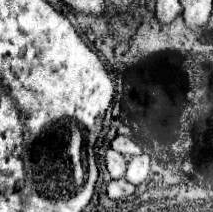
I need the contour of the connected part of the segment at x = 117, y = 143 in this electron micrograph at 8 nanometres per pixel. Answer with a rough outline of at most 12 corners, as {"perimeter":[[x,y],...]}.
{"perimeter":[[115,136],[111,148],[131,158],[141,148],[129,136]]}

